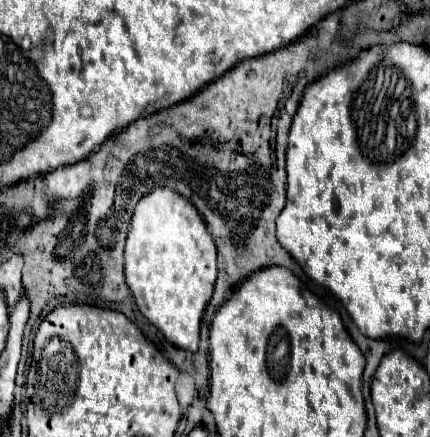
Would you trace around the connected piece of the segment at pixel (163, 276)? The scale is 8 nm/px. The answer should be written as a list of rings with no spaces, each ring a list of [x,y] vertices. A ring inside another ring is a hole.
[[[155,188],[147,196],[139,200],[135,206],[135,214],[131,218],[127,246],[125,246],[125,276],[127,286],[133,292],[135,304],[139,312],[163,332],[163,336],[177,348],[197,352],[199,346],[199,326],[205,306],[215,288],[217,278],[217,254],[211,234],[199,212],[193,208],[191,202],[183,200],[177,192],[169,188]]]

